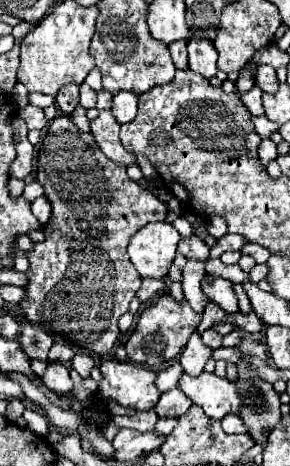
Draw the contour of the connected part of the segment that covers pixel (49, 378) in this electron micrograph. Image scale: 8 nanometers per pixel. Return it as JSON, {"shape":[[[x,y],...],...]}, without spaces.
{"shape":[[[60,362],[48,364],[42,380],[50,390],[60,392],[60,394],[66,394],[66,392],[72,390],[72,380],[70,380],[70,374],[68,374],[68,368]]]}

